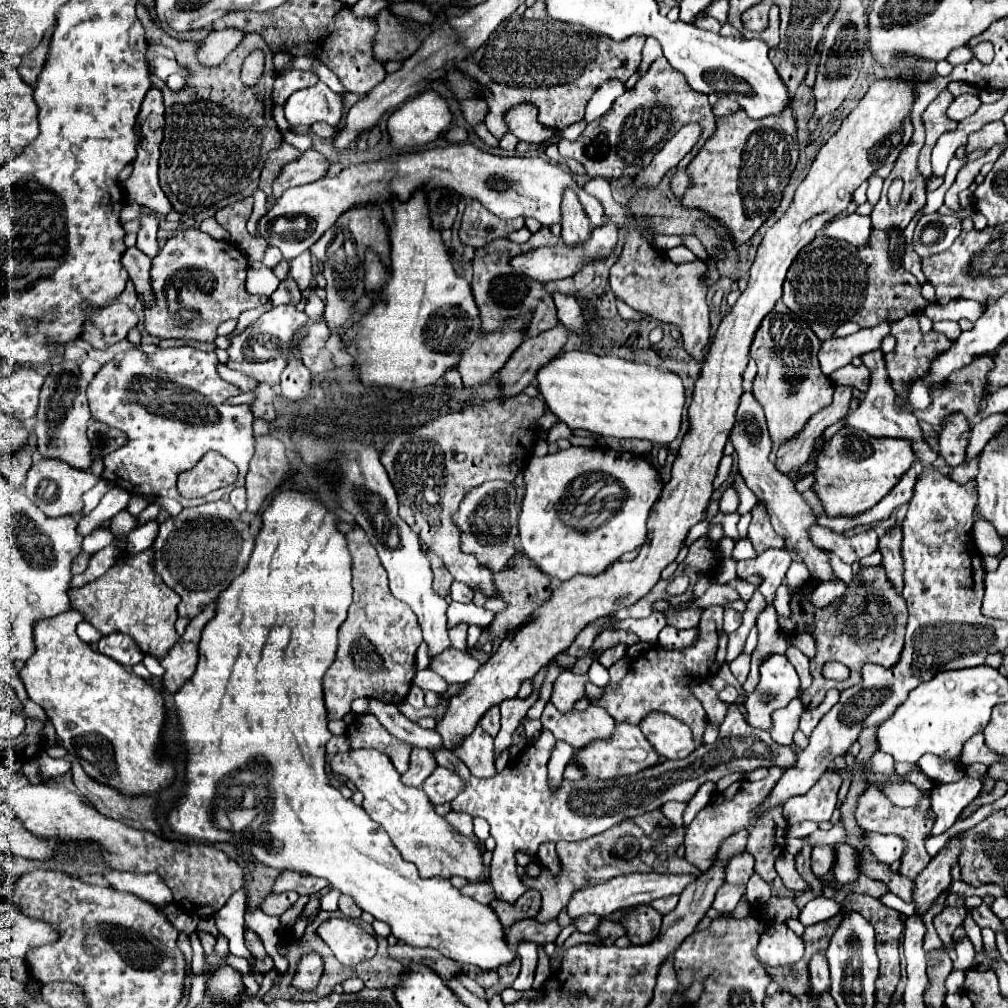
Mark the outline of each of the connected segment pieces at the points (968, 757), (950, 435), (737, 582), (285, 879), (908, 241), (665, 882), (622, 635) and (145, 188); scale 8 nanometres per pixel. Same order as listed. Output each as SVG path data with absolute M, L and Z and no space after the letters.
M977 734L973 736L973 740L969 740L965 746L963 746L963 754L961 754L961 764L969 766L969 764L985 764L985 766L991 766L995 764L995 756L989 754L989 750L985 750L985 744L983 744L983 734Z
M951 412L939 428L939 456L943 456L949 466L959 466L965 460L969 436L971 428L965 416L961 412Z
M735 578L735 580L731 580L727 586L737 588L739 596L741 596L745 602L751 598L751 582L747 582L747 580L743 580L743 578Z
M281 872L279 878L275 880L271 892L279 894L279 892L293 890L301 896L309 896L313 892L319 892L325 886L327 886L327 882L321 880L321 878L315 878L315 876L303 876L299 872Z
M923 208L913 216L913 220L909 225L903 230L905 236L905 254L903 257L904 268L911 272L916 278L919 284L924 284L927 282L925 275L921 270L920 256L913 250L913 232L917 226L917 220L923 216Z
M627 874L627 876L615 876L605 884L593 886L593 888L585 888L581 892L577 892L569 904L567 904L567 912L571 918L575 916L583 916L583 914L597 914L597 916L607 916L615 910L621 908L629 908L629 906L637 906L637 904L651 904L657 898L665 898L665 896L679 896L697 876L689 876L689 874Z
M617 630L617 632L601 632L599 636L597 636L597 640L595 640L595 644L593 644L593 648L591 648L591 656L599 656L603 650L607 650L607 648L611 648L611 646L615 646L615 644L635 644L635 642L639 642L637 640L637 636L635 634L631 634L631 632L623 632L623 630Z
M151 88L141 104L139 116L137 116L137 126L139 126L139 144L137 144L137 156L133 160L133 172L131 176L123 182L125 194L127 198L135 200L139 206L149 208L153 212L169 212L171 204L167 200L167 196L163 194L161 186L159 186L159 178L157 178L157 168L159 168L159 146L163 140L163 98L161 92L157 88Z

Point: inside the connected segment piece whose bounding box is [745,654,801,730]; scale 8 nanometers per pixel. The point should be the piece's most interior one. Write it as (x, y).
(779, 683)

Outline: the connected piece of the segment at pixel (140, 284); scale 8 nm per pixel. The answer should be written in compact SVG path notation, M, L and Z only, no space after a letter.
M127 248L123 252L121 264L125 266L125 270L129 272L129 278L133 280L137 294L145 298L145 302L151 302L151 288L149 288L149 268L151 268L151 260L149 256L145 256L139 248Z

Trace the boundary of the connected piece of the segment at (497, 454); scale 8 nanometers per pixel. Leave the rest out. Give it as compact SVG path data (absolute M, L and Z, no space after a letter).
M519 394L505 402L491 400L481 406L469 406L457 414L441 416L409 434L397 436L381 456L381 464L397 490L399 502L415 512L421 542L445 562L445 568L455 580L471 588L479 586L487 596L495 596L491 572L479 566L473 554L461 552L461 530L451 522L451 516L457 512L469 488L477 488L485 480L515 480L533 456L539 418L543 414L545 404L541 398Z

